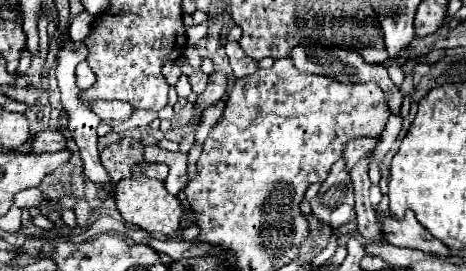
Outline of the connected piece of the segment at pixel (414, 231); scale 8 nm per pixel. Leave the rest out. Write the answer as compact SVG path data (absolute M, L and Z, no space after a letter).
M406 211L404 219L394 219L394 215L382 217L378 215L378 219L384 225L384 239L392 245L398 247L414 247L414 249L422 249L422 251L430 251L430 253L440 253L440 255L448 255L448 247L438 241L434 235L428 233L428 229L424 229L416 215L412 211Z

